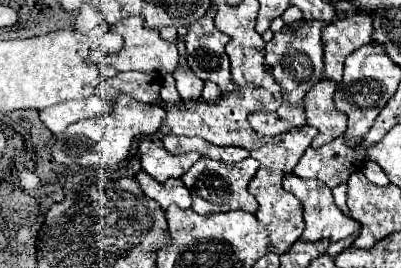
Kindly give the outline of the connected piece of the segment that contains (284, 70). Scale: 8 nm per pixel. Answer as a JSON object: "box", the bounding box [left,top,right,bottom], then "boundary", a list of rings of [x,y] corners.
{"box":[248,20,328,138],"boundary":[[[300,20],[294,24],[286,24],[274,38],[266,44],[266,68],[274,76],[274,80],[282,86],[284,100],[276,112],[256,112],[250,114],[248,122],[260,136],[274,138],[286,130],[298,128],[306,124],[304,114],[304,96],[308,94],[314,84],[324,78],[324,44],[322,44],[322,30],[328,22],[320,20]]]}

